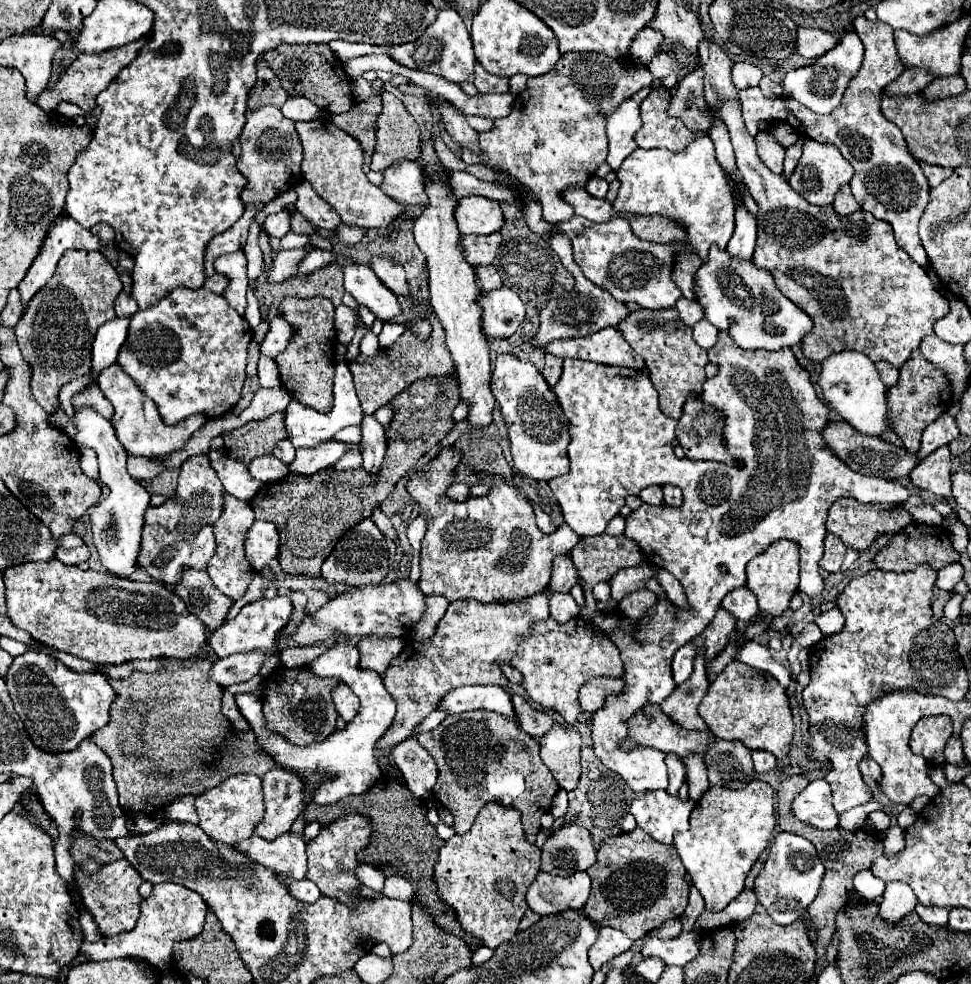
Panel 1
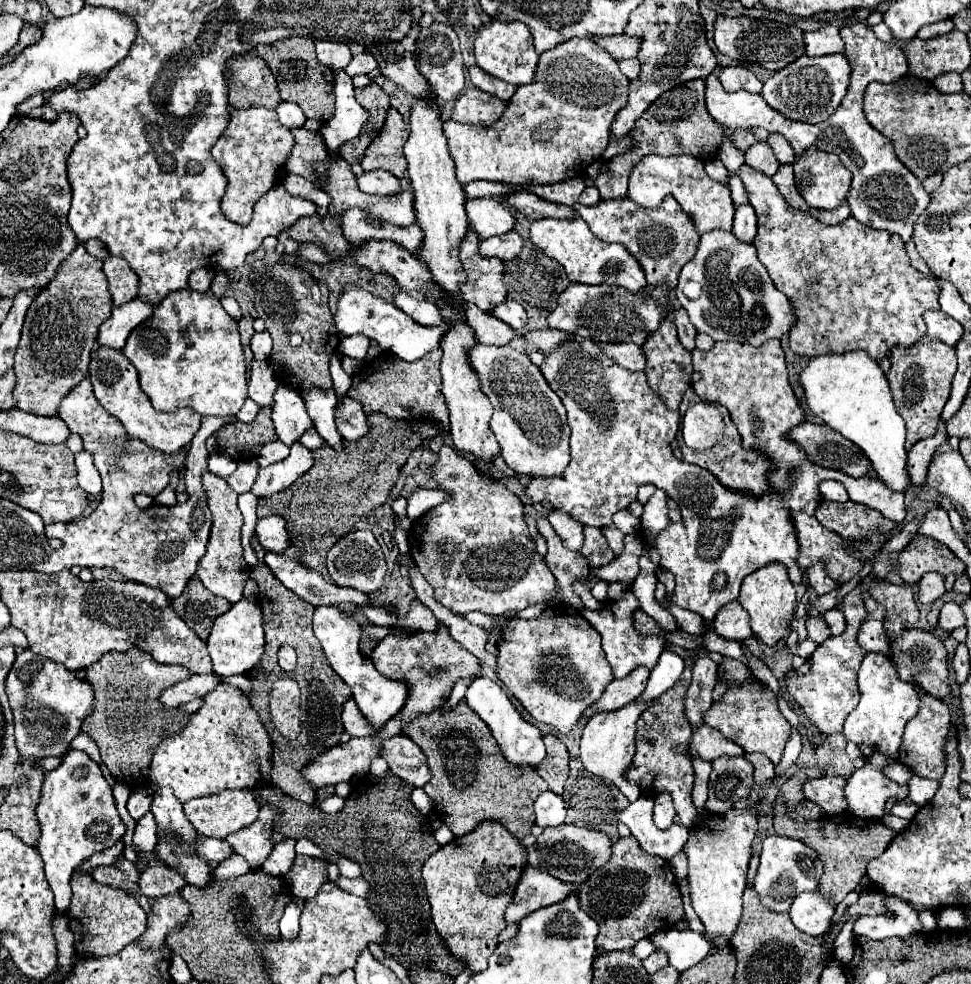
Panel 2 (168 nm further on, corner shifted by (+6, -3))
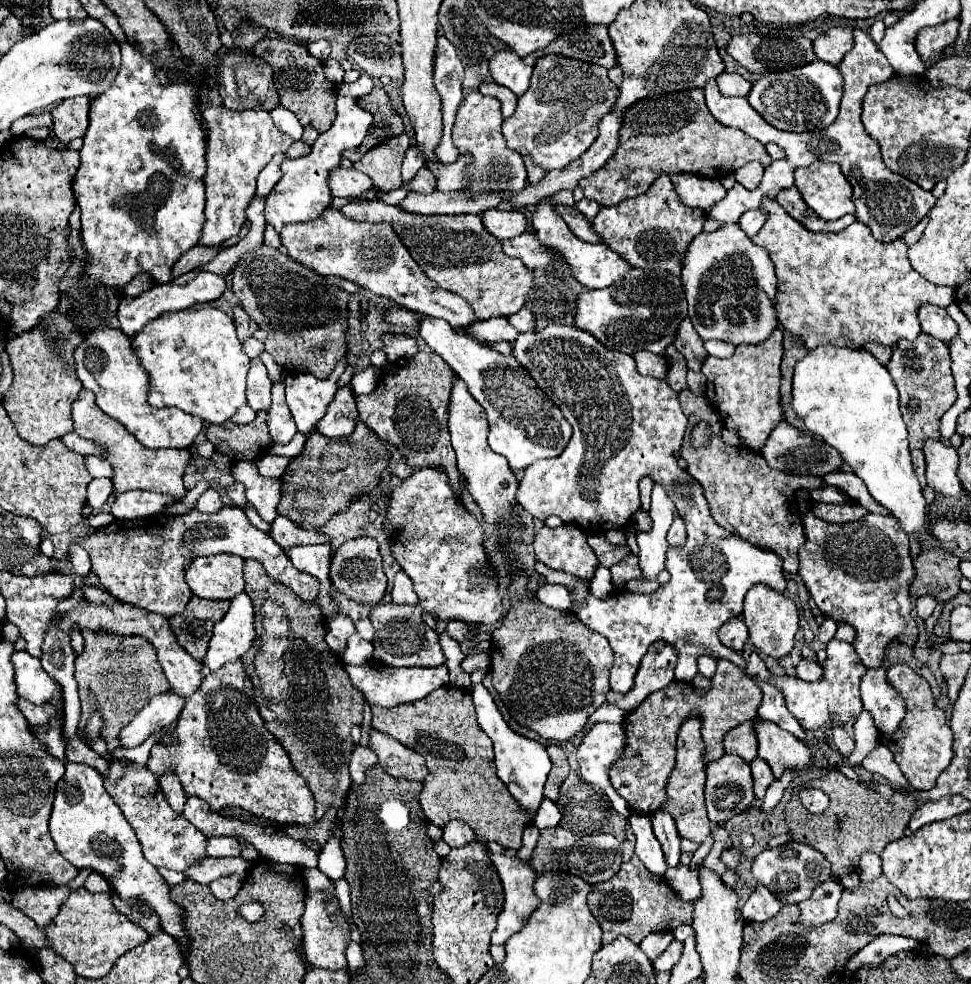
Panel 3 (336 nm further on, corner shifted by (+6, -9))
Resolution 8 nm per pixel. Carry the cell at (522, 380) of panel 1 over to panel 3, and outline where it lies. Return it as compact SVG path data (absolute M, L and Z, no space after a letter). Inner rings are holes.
M424 316L418 332L426 344L466 382L468 392L484 408L490 424L488 444L496 454L508 460L512 470L524 470L542 458L556 458L566 448L572 436L572 426L514 356L502 356L484 344L478 344L464 332L454 332L446 320Z

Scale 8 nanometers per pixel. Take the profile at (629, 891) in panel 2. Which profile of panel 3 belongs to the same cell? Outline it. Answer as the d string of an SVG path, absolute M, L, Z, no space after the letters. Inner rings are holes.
M632 856L630 862L624 862L618 874L608 882L592 886L588 906L604 930L602 944L610 944L618 936L628 936L632 942L640 944L650 932L664 932L674 930L680 924L692 924L694 912L690 902L682 902L668 882L662 876L650 874L636 856Z

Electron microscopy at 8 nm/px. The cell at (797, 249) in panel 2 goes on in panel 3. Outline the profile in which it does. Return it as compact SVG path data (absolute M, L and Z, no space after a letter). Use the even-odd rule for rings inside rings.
M764 200L762 208L768 210L768 220L762 230L752 238L752 242L766 248L772 262L776 264L778 282L774 308L778 314L778 322L788 332L802 338L808 350L814 350L820 344L862 348L864 342L894 346L902 338L914 340L920 334L918 308L924 302L936 304L940 308L946 308L954 302L954 288L930 284L910 266L908 246L902 238L888 244L878 242L860 222L850 224L838 234L816 234L806 230L800 222L786 214L786 210L776 200Z

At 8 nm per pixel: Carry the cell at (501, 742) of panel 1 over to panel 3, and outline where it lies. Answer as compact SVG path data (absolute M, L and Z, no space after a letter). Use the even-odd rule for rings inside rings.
M442 686L428 694L426 698L410 704L400 704L398 708L372 708L372 726L374 730L380 730L384 734L390 734L400 744L412 748L426 760L428 776L424 780L424 788L420 792L420 806L426 814L426 818L444 828L448 820L460 818L476 832L480 842L496 840L502 848L518 850L522 846L522 832L528 826L528 814L512 800L512 794L508 792L506 784L496 776L494 768L494 752L492 752L492 740L478 728L474 702L470 696L470 690L456 688L456 686Z

